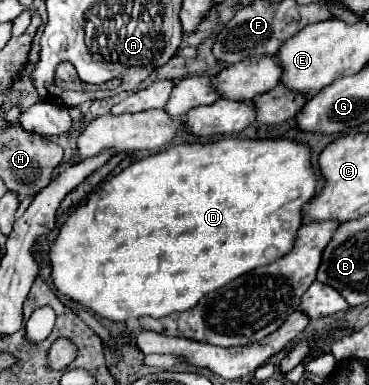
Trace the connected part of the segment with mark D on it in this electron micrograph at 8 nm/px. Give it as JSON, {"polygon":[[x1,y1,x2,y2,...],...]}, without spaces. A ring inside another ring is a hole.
{"polygon":[[226,137,214,143,192,143,192,145,174,145,166,151,160,151,156,155,144,157,132,165,128,165,118,175,112,175,110,179,102,181,90,195,86,205,76,207,68,219,62,223,60,233,50,243,50,265,52,265,52,281,58,293,68,297,74,303,80,303,82,307,94,311,96,315,114,321,114,323,126,323,130,319,138,319,144,315,150,317,166,317,176,311,188,311,192,309,204,295,224,287,228,281,262,267,266,263,274,263,284,253,292,249,294,237,298,227,302,225,300,209,306,201,310,201,316,193,316,185,320,177,310,167,310,149,306,145,288,141,288,139,246,139,246,137]]}

